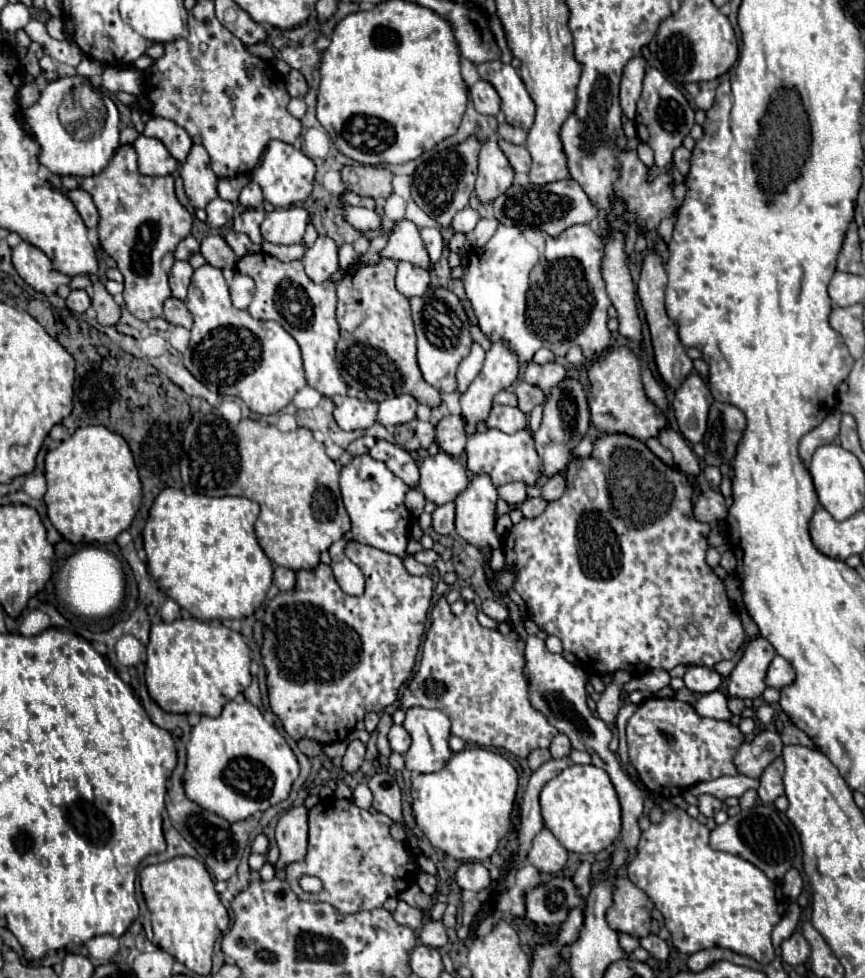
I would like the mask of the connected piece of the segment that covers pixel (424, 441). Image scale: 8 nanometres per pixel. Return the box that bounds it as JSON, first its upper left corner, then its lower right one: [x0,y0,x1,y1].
[416,421,434,449]

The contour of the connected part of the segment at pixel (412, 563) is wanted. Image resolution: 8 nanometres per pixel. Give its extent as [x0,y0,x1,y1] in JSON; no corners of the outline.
[402,555,428,575]

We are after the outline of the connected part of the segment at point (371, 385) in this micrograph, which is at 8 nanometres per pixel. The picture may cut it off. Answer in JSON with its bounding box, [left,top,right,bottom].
[336,259,442,407]

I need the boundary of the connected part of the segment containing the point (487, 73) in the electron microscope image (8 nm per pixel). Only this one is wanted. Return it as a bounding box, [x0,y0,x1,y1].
[478,61,536,131]

